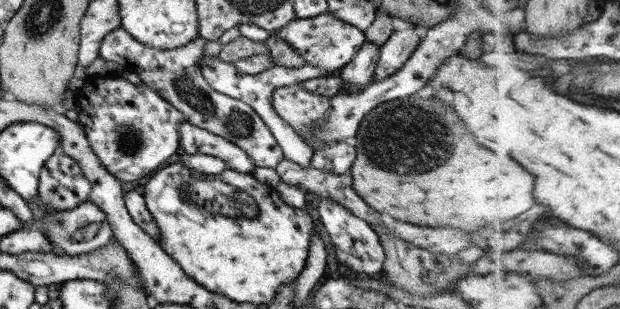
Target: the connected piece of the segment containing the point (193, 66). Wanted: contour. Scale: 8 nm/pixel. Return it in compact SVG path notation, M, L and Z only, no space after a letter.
M118 27L102 37L98 58L116 62L131 70L142 83L152 87L158 96L182 112L186 122L236 145L250 157L254 166L276 168L276 164L283 159L283 154L273 133L250 106L220 94L206 84L206 79L200 72L202 52L204 39L200 37L190 39L182 47L158 49L134 40L122 27Z

